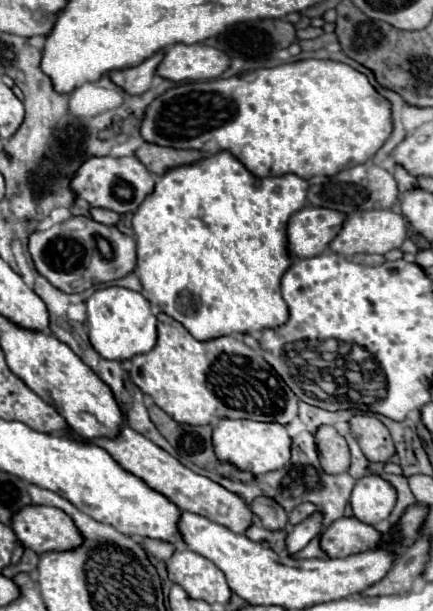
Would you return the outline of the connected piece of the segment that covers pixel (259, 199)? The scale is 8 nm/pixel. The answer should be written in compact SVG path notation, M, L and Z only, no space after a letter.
M226 151L194 165L170 169L158 179L154 193L146 197L132 219L138 241L138 267L134 273L142 284L141 293L182 323L198 341L284 325L288 305L280 295L280 279L292 263L286 225L290 215L306 205L306 191L306 179L292 173L258 179Z

